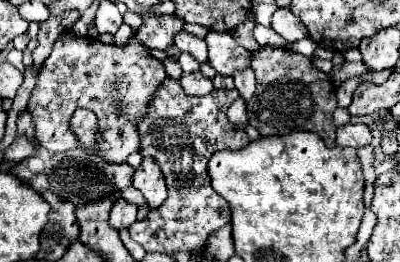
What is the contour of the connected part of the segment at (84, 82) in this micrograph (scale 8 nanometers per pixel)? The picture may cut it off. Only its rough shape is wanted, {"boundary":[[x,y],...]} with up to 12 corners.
{"boundary":[[58,37],[28,101],[40,145],[126,163],[164,77],[134,37]]}

